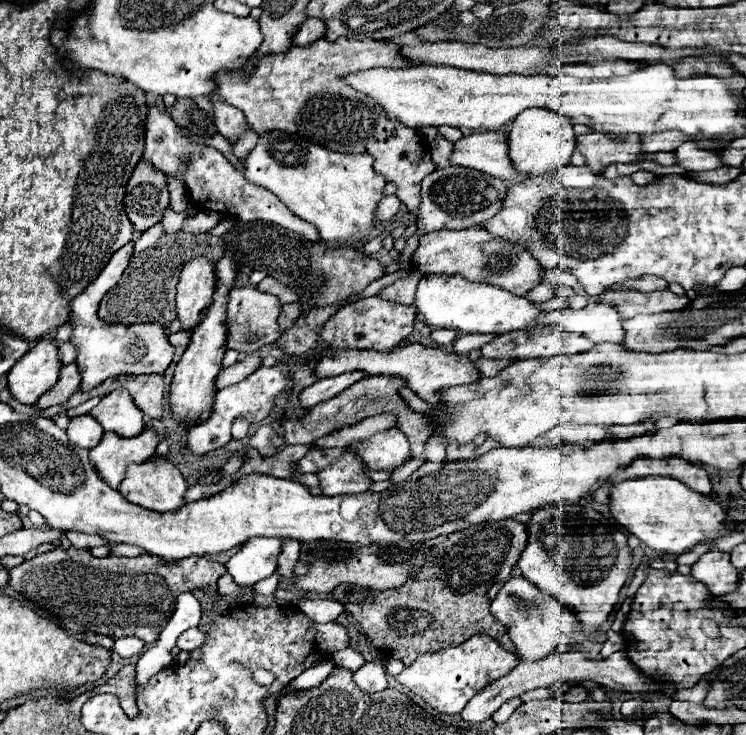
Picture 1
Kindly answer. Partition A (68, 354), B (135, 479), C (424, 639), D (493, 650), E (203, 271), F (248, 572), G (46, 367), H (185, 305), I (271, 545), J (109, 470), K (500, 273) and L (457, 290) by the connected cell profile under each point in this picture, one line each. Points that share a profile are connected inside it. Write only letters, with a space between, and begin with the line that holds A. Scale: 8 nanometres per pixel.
A
B
C
D
E H
F I
G
J
K
L

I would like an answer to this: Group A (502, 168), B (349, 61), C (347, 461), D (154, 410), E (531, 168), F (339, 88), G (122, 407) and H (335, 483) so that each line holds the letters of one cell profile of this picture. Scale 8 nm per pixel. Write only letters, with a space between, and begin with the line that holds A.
A
B F
C H
D
E
G

